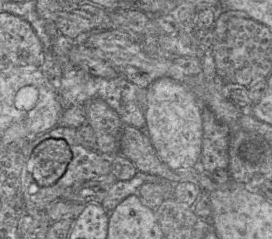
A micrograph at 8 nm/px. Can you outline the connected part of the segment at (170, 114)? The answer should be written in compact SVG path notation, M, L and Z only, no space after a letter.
M162 77L147 88L145 131L160 160L172 170L193 168L202 150L201 103L185 85Z

